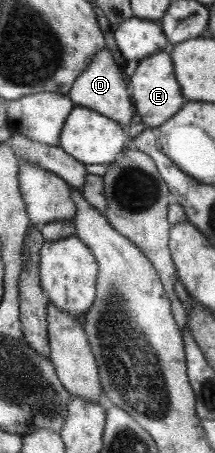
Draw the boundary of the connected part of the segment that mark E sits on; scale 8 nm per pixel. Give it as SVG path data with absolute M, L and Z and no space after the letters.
M169 52L157 53L141 60L135 74L130 77L133 99L137 99L138 114L142 117L144 125L150 129L157 130L169 119L173 119L173 115L187 103L183 89L175 79L175 71L172 55Z

